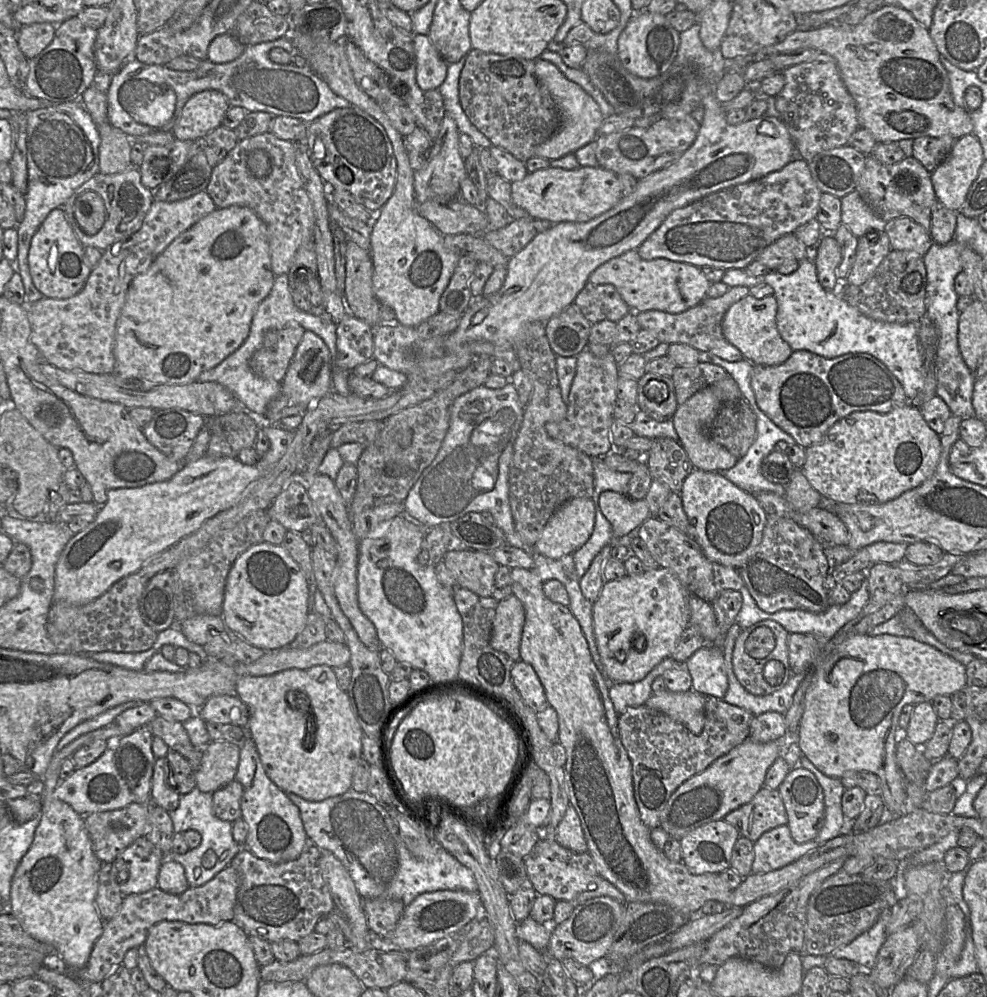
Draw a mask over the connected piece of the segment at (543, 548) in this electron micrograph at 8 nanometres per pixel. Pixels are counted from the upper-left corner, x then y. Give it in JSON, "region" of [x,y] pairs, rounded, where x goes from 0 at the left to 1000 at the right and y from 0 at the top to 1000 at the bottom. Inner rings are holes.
{"region":[[[582,499],[569,507],[553,526],[541,552],[556,560],[581,556],[598,540],[603,524],[600,499]]]}

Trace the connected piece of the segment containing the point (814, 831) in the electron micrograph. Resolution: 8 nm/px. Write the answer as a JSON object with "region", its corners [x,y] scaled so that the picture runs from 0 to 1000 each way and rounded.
{"region":[[[813,769],[801,770],[788,790],[794,805],[798,829],[806,846],[817,846],[826,843],[835,823],[835,795],[826,777]]]}

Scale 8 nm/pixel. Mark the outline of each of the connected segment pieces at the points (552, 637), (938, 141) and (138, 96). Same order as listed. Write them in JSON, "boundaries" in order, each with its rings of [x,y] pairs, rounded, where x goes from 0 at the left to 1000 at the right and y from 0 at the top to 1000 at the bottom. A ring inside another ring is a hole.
{"boundaries":[[[[518,570],[518,580],[519,580],[519,593],[520,596],[529,604],[532,611],[532,625],[530,629],[528,645],[527,645],[527,661],[531,664],[537,666],[542,674],[544,675],[550,690],[552,692],[553,700],[555,706],[562,711],[566,721],[566,732],[565,732],[565,743],[570,747],[573,752],[573,766],[571,768],[572,772],[572,784],[574,789],[574,794],[576,798],[578,806],[583,810],[588,824],[589,829],[592,835],[592,839],[596,849],[596,855],[601,861],[606,877],[610,879],[615,884],[623,888],[634,900],[635,905],[662,905],[676,908],[683,911],[693,917],[697,918],[707,918],[709,912],[717,903],[727,904],[737,909],[742,908],[742,896],[743,894],[739,891],[738,887],[729,880],[728,877],[714,876],[710,878],[701,877],[693,868],[692,865],[682,865],[680,864],[672,855],[668,853],[662,844],[660,843],[659,831],[650,824],[644,806],[641,793],[641,780],[640,780],[640,766],[639,762],[635,756],[633,749],[631,748],[626,732],[626,718],[627,716],[623,713],[622,707],[618,701],[617,697],[617,685],[608,675],[603,665],[601,664],[598,652],[596,650],[595,642],[591,636],[590,630],[581,617],[576,609],[569,606],[562,605],[555,601],[550,594],[550,585],[548,581],[537,571],[531,570]]],[[[963,135],[930,137],[925,142],[924,157],[943,174],[958,159],[969,140]]],[[[288,36],[278,41],[248,46],[246,53],[234,62],[221,64],[211,59],[204,60],[202,66],[196,71],[174,70],[167,65],[146,64],[133,58],[112,75],[111,86],[107,92],[109,120],[114,127],[124,130],[132,137],[153,134],[158,131],[173,132],[191,98],[207,90],[225,92],[234,106],[245,107],[250,112],[272,112],[278,116],[302,118],[311,123],[315,123],[340,108],[357,106],[353,100],[335,90],[332,84],[314,67],[302,67],[298,64],[283,64],[275,61],[273,52],[280,47],[290,50],[294,55],[304,54],[294,38]]]]}

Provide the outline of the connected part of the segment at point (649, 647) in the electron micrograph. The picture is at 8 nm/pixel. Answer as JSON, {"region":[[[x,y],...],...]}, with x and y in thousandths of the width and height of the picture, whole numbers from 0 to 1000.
{"region":[[[671,569],[612,585],[606,601],[601,605],[601,631],[609,663],[620,685],[648,683],[672,661],[679,659],[688,639],[698,627],[697,597],[689,583]]]}

